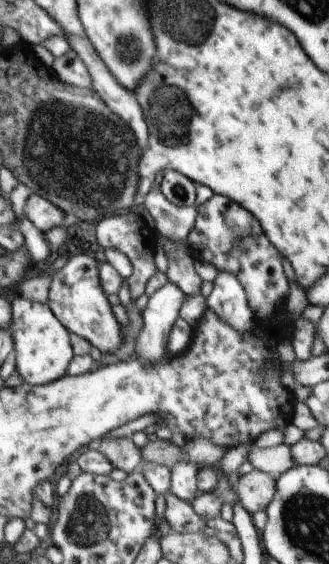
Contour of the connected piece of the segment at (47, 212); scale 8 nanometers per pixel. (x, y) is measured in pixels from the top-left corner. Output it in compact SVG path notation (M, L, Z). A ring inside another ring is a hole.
M31 193L24 208L25 216L28 216L40 230L48 232L56 227L65 227L66 212L56 206L52 200L45 196Z

